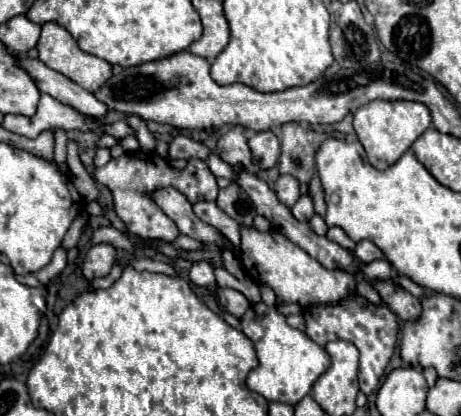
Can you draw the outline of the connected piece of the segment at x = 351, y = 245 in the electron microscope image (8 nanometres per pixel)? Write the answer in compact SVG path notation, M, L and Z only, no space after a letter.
M338 226L328 228L326 238L332 240L332 242L336 242L336 244L340 244L342 248L348 248L348 250L354 250L354 248L356 248L356 242L352 242L352 240L348 238L348 234L346 234L342 228L338 228Z

